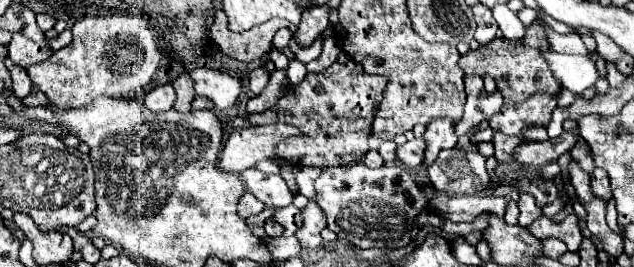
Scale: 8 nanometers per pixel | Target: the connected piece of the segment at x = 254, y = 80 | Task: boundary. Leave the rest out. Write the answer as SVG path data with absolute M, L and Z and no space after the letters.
M255 68L251 74L249 74L249 90L259 94L269 82L269 72L265 68Z

